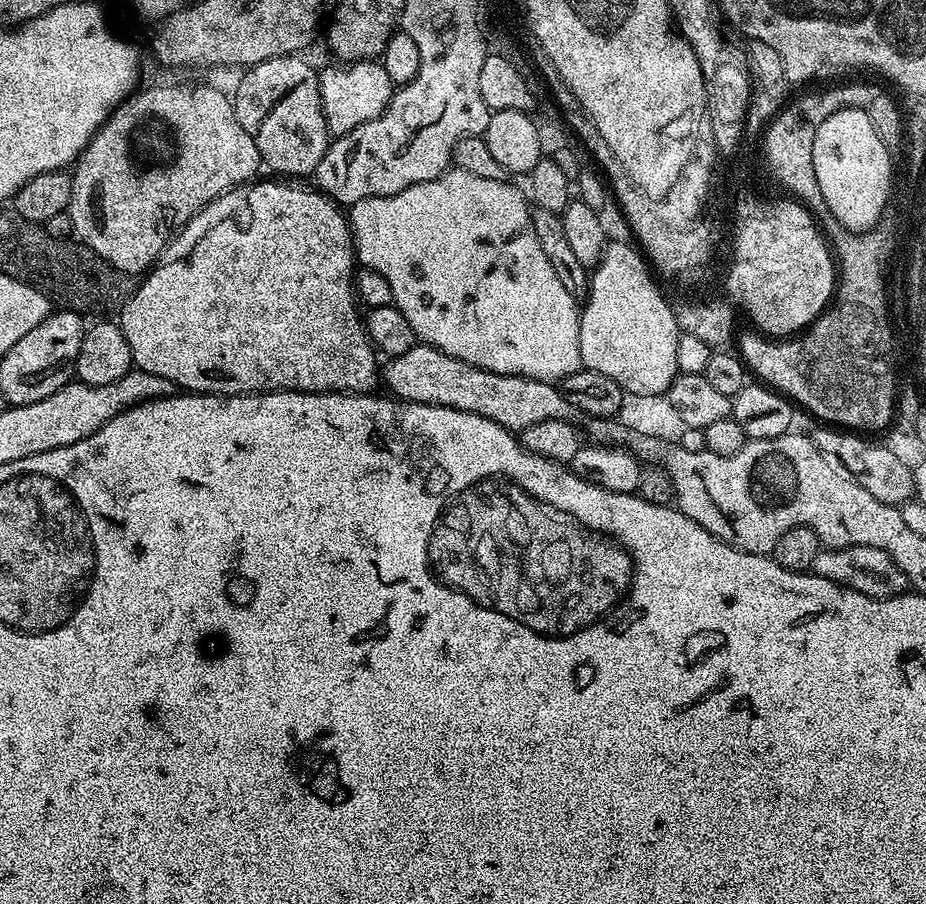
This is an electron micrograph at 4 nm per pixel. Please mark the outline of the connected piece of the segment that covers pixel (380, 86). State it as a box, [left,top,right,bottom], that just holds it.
[319,60,394,137]

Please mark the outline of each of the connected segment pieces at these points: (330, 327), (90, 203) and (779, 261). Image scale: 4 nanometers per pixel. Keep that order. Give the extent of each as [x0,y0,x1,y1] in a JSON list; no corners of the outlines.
[[118,182,382,396],[67,84,261,273],[727,192,838,338]]

